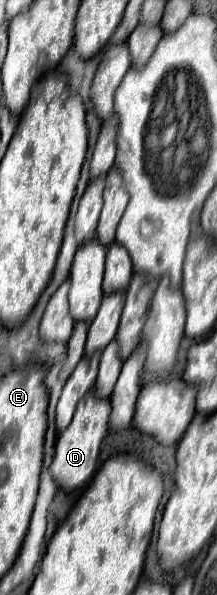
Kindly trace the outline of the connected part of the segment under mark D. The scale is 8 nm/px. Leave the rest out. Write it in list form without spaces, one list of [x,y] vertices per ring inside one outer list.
[[[91,392],[77,404],[75,416],[69,424],[67,430],[63,430],[57,438],[57,446],[55,446],[55,458],[51,462],[51,474],[55,478],[55,482],[63,488],[63,490],[75,490],[81,488],[89,482],[89,478],[93,476],[95,468],[97,468],[97,456],[99,456],[99,448],[101,442],[107,434],[107,422],[109,422],[109,414],[111,414],[111,404],[109,400],[97,400]]]

